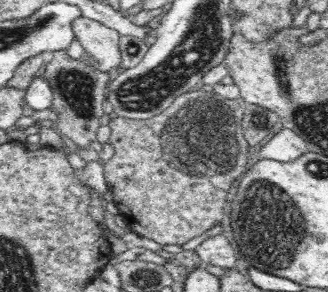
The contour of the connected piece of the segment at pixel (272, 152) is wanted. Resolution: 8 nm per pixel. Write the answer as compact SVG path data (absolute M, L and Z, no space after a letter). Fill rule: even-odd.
M282 128L259 149L262 160L289 163L304 156L308 152L306 142L295 132Z

